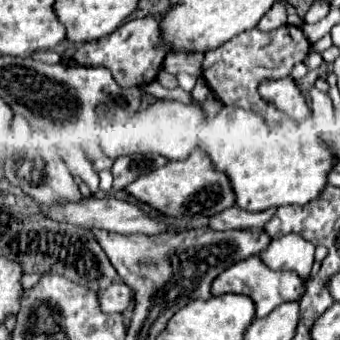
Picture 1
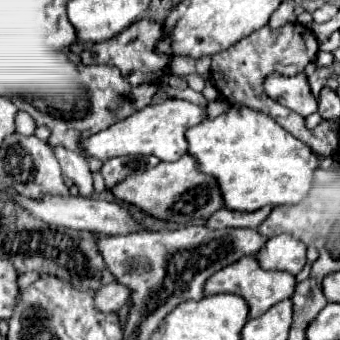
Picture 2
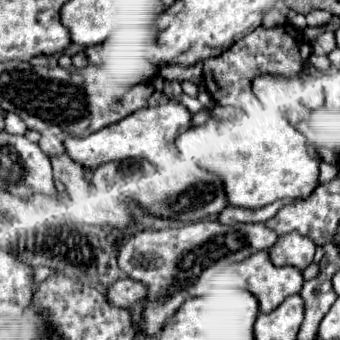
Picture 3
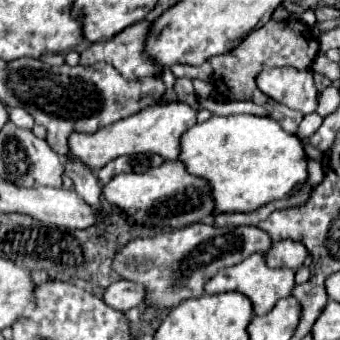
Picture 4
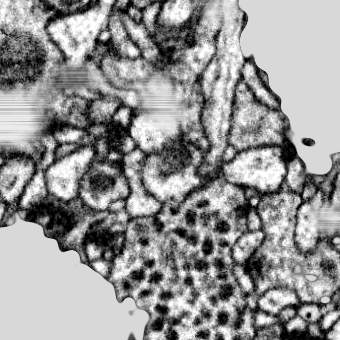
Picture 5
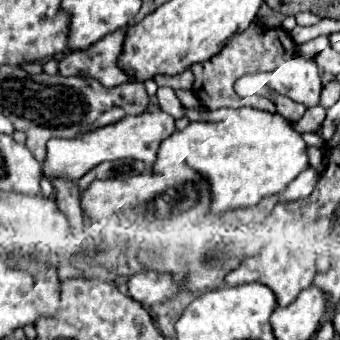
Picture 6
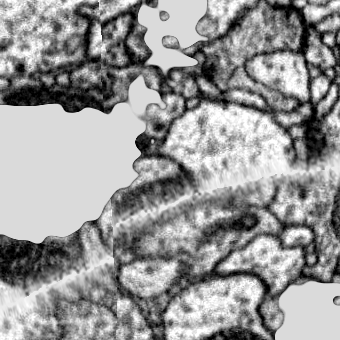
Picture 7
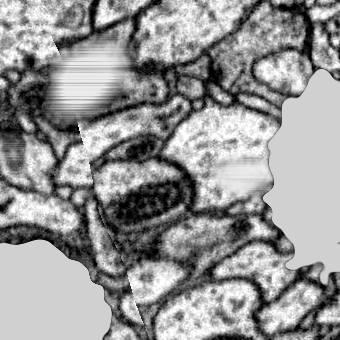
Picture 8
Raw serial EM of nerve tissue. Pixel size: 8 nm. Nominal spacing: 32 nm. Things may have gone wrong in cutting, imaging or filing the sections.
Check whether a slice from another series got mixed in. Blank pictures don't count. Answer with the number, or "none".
5

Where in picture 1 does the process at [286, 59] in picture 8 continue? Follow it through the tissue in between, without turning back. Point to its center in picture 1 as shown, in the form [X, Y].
[284, 94]

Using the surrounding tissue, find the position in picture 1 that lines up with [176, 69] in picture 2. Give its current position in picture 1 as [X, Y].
[168, 69]

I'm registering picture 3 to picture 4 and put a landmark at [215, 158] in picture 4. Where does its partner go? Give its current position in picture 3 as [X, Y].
[222, 152]

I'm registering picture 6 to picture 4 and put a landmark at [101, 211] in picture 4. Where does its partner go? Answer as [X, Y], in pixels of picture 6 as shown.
[81, 222]

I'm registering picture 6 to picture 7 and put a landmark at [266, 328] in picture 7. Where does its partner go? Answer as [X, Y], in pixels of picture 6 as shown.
[280, 338]

